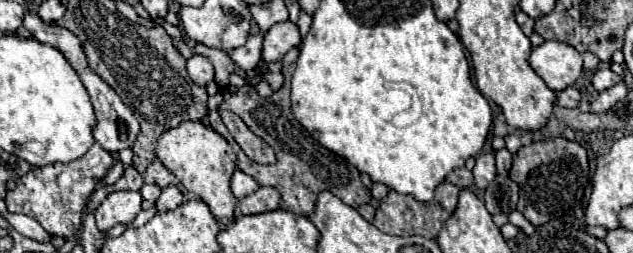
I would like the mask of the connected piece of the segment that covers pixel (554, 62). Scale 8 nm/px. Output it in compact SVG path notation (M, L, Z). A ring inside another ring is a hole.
M545 41L535 47L529 57L529 65L555 93L573 85L583 71L581 55L559 41Z

